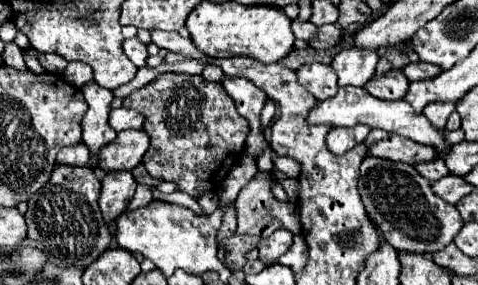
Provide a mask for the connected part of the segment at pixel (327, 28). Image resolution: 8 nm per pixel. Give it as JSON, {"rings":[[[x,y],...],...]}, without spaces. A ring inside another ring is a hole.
{"rings":[[[323,25],[317,29],[315,37],[309,39],[309,47],[313,49],[329,49],[335,47],[341,39],[341,31],[337,25]]]}

